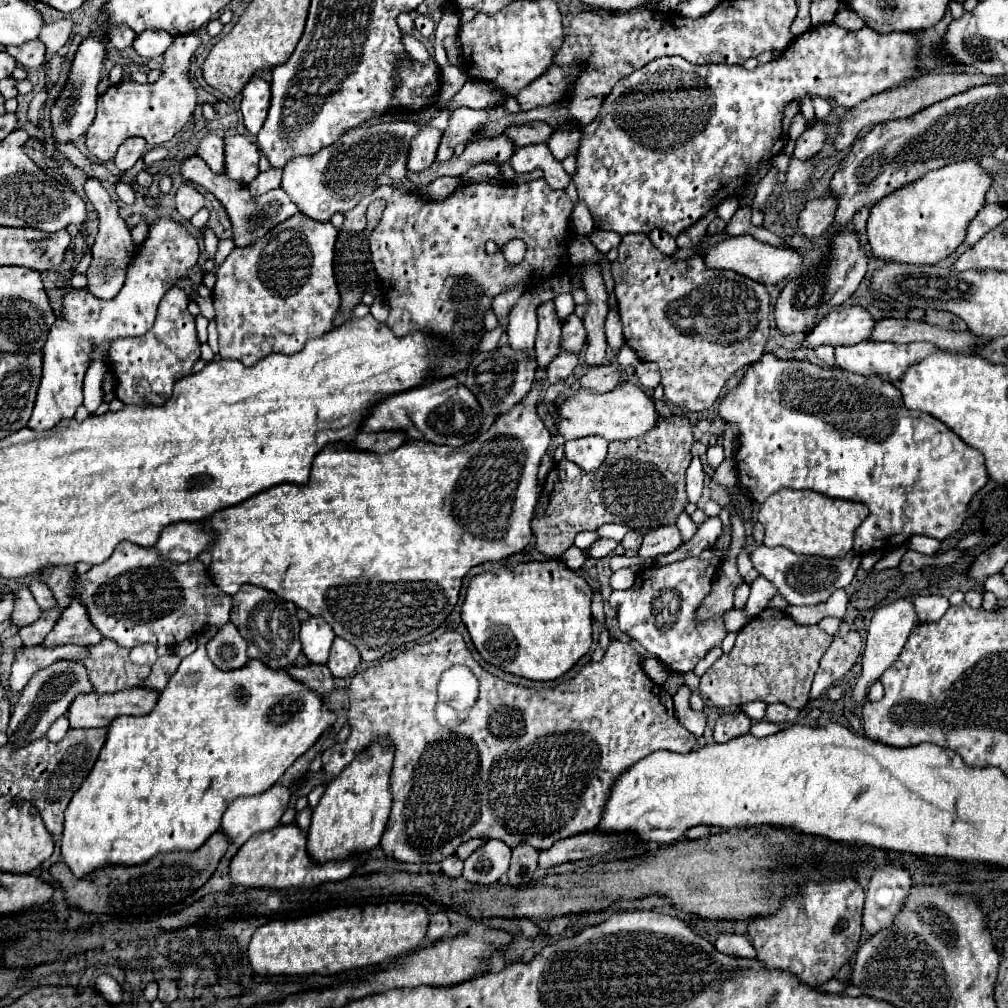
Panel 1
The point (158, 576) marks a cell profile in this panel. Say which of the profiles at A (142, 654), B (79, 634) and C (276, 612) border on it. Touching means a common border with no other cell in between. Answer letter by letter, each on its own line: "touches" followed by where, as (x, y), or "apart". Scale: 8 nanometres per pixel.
A: touches (145, 643)
B: touches (89, 615)
C: touches (231, 608)

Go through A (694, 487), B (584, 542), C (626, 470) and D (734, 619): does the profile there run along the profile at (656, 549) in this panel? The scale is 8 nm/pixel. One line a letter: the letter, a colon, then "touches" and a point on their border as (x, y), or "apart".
A: apart
B: apart
C: touches (663, 525)
D: apart

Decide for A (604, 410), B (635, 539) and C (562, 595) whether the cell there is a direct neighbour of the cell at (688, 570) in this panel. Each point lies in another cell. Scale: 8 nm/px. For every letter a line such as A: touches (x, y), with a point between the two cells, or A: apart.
A: apart
B: apart
C: apart

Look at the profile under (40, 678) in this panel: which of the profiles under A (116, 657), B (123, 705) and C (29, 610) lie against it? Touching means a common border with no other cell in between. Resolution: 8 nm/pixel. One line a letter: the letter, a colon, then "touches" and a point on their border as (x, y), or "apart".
A: touches (87, 674)
B: touches (75, 699)
C: apart

